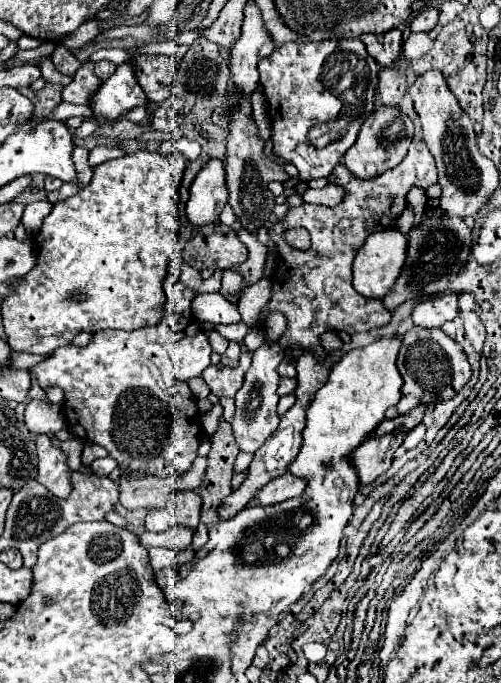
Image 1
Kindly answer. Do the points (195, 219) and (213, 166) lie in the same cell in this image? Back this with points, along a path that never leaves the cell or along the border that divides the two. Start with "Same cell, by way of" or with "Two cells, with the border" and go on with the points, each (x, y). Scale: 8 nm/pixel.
Same cell, by way of (205, 193)

